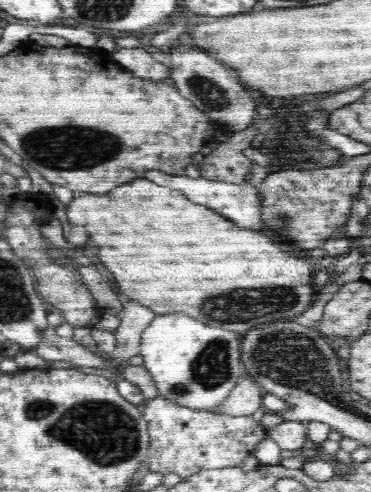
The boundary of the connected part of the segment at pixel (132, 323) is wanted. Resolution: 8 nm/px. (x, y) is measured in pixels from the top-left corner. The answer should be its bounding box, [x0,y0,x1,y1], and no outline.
[109,301,155,366]

